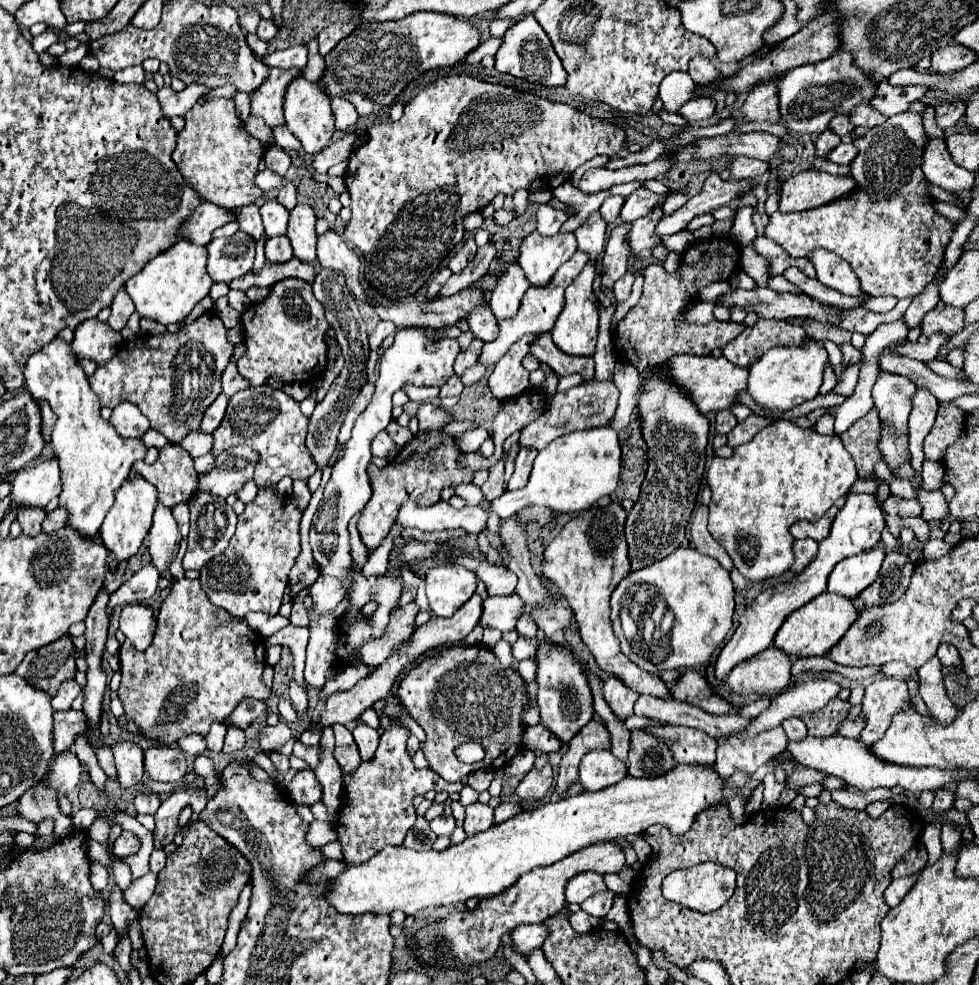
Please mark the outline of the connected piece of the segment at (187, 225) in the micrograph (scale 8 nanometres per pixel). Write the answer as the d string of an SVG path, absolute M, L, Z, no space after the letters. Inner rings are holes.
M202 202L194 214L182 224L180 234L184 236L184 240L198 244L198 246L206 246L212 240L212 232L220 226L224 226L226 222L234 220L224 208L210 204L210 202Z

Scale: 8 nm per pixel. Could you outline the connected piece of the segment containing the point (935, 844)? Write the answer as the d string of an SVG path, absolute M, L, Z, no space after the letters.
M934 824L926 826L920 840L922 840L922 844L924 844L926 850L928 850L928 866L932 866L934 862L940 860L940 854L942 854L942 846L940 846L940 830L938 830Z

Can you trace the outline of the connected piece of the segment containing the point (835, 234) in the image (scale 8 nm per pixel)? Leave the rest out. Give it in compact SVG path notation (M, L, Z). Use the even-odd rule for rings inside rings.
M900 112L888 118L884 124L870 128L864 136L854 138L858 156L850 164L850 176L856 180L856 190L812 210L794 214L774 212L768 226L764 228L764 236L780 244L790 256L808 256L816 248L824 248L842 256L854 268L868 296L918 296L926 284L934 280L942 264L944 248L948 246L958 224L946 216L940 216L934 208L934 198L928 190L930 182L922 172L926 144L928 134L924 130L920 112Z

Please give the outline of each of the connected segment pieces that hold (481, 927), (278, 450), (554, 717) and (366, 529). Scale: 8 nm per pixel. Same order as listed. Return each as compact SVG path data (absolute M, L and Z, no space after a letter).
M608 840L588 846L572 856L566 856L556 864L534 868L532 872L528 872L528 876L522 876L512 888L508 888L508 892L482 900L474 912L450 914L442 922L436 922L420 930L414 944L416 956L422 958L426 964L434 964L438 968L442 966L456 968L456 966L468 966L490 960L500 946L500 938L512 932L518 924L544 922L548 916L554 916L564 908L564 886L572 876L584 870L594 870L598 874L606 874L606 872L618 874L624 862L626 862L624 848L618 842Z
M268 386L260 388L244 388L230 398L226 416L222 424L212 432L214 446L212 454L220 454L226 448L248 444L254 452L258 452L260 460L256 466L254 480L260 488L276 486L284 476L308 480L316 472L316 462L306 448L308 434L308 418L300 412L300 404L288 396L284 390L274 390Z
M540 644L538 648L538 704L540 704L540 716L542 726L548 728L564 746L570 744L572 736L580 732L594 716L592 710L592 692L588 686L588 680L582 672L582 666L572 656L572 652L564 644Z
M426 402L418 408L416 418L420 420L420 432L428 432L430 440L422 442L414 438L402 448L396 460L392 460L386 468L376 468L374 464L368 466L372 498L362 510L362 516L358 520L358 532L362 536L362 542L370 550L376 550L382 544L382 540L388 536L404 500L416 500L418 506L432 506L440 500L442 488L456 486L462 482L472 482L472 476L468 476L468 472L456 468L456 456L460 454L460 450L456 448L454 438L446 434L438 434L438 430L444 424L448 424L452 416L446 414L442 408L436 408L434 404Z

